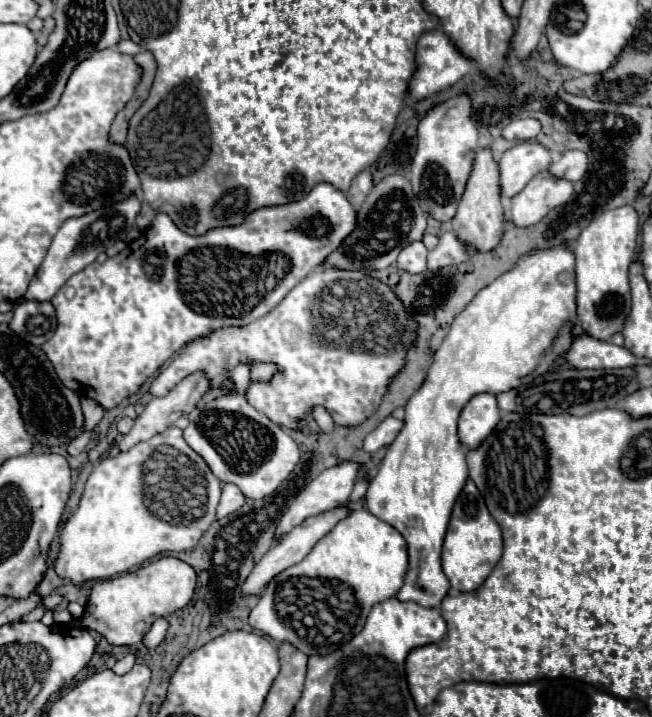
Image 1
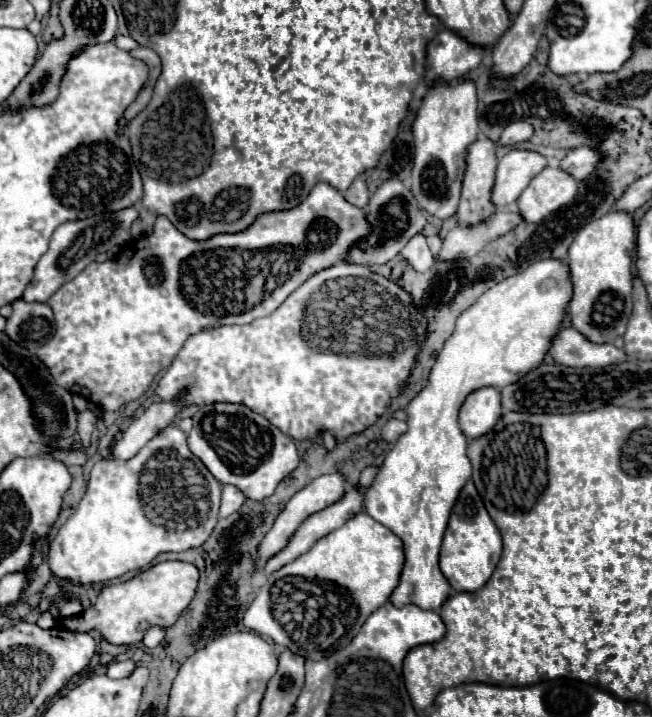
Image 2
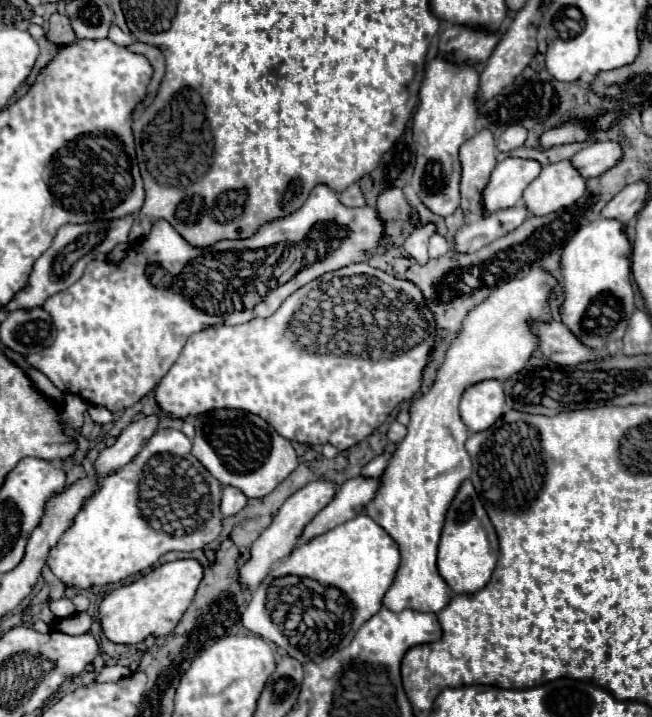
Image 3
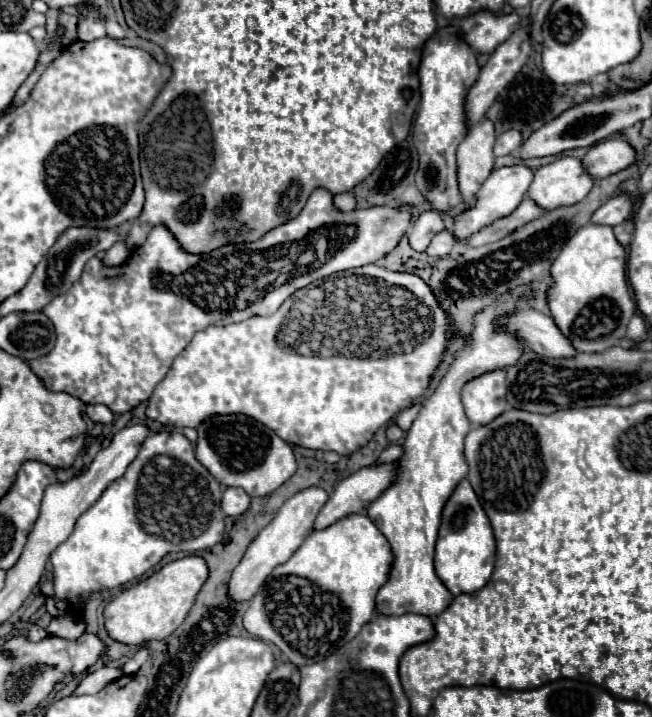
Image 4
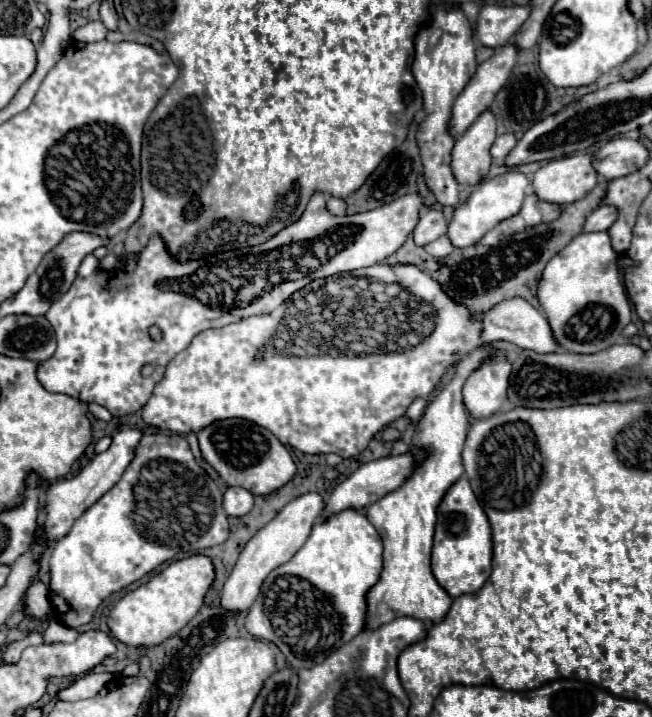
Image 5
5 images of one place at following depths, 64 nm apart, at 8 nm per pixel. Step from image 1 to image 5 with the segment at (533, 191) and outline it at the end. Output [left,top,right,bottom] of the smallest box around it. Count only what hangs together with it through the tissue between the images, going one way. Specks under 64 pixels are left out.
[534,154,598,204]

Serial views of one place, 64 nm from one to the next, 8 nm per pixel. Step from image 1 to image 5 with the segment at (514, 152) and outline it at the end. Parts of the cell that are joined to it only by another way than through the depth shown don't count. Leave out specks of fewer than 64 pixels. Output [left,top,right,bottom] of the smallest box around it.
[448,170,530,248]

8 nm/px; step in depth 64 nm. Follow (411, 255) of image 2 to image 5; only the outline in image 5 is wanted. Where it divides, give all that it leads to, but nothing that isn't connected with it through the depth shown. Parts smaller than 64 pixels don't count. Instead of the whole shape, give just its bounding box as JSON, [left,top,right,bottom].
[412,210,446,246]

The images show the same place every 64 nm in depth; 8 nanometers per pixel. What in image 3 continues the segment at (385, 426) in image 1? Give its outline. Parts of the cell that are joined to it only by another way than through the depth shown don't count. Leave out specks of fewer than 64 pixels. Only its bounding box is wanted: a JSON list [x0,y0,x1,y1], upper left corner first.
[388,420,406,442]

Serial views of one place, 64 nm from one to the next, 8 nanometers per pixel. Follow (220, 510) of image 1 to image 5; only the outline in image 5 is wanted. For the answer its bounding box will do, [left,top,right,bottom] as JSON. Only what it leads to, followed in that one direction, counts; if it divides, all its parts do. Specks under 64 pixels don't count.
[224,488,254,516]

